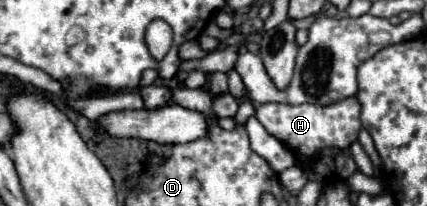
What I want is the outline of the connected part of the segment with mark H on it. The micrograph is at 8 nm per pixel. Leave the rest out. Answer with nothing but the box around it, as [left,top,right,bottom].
[255,97,361,157]

